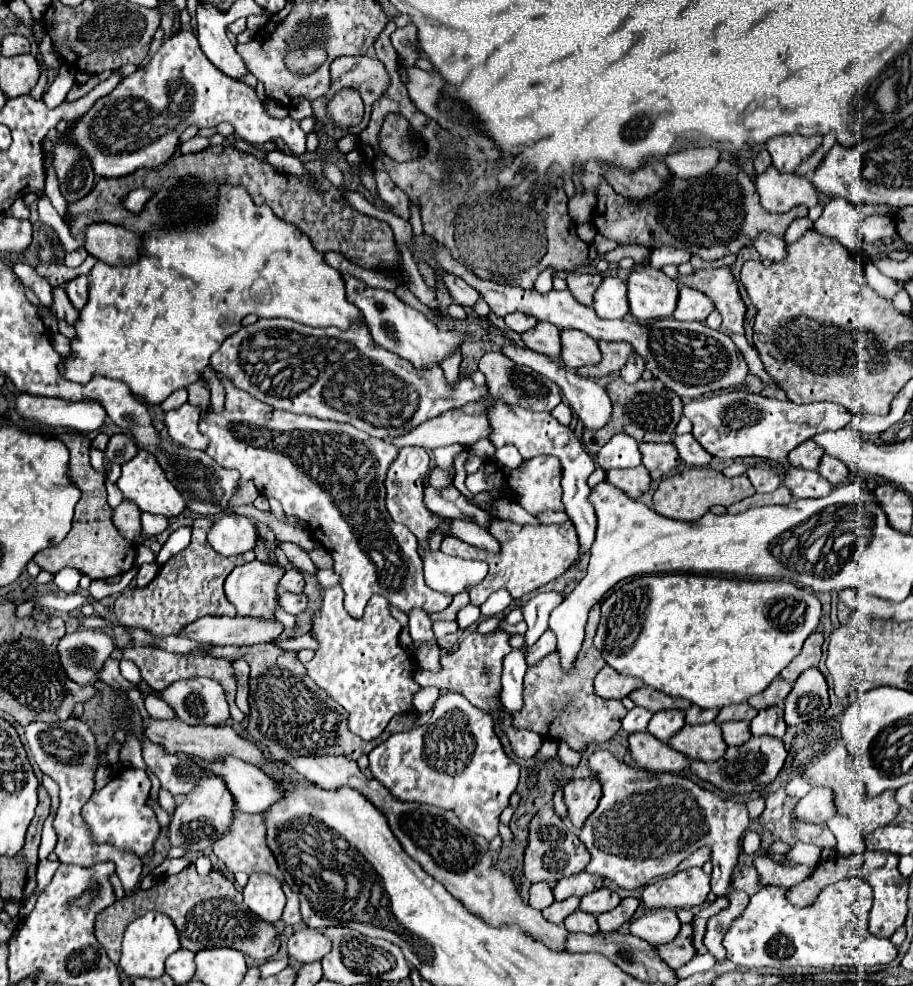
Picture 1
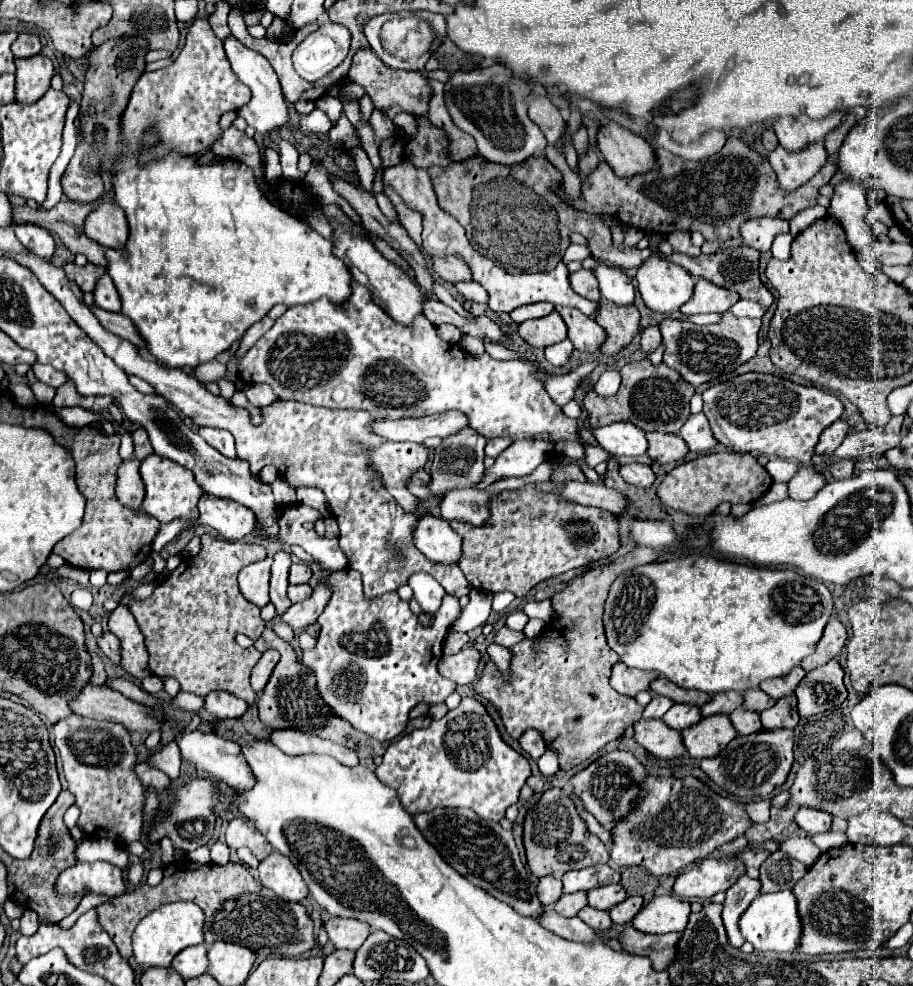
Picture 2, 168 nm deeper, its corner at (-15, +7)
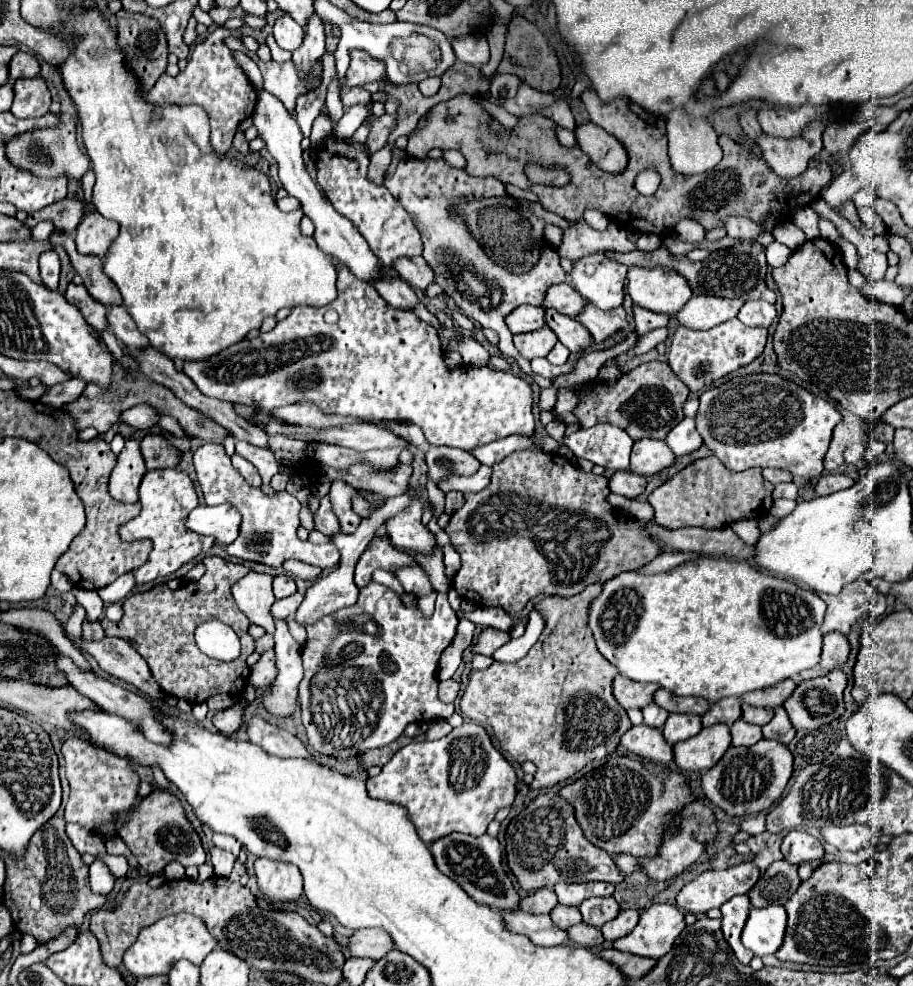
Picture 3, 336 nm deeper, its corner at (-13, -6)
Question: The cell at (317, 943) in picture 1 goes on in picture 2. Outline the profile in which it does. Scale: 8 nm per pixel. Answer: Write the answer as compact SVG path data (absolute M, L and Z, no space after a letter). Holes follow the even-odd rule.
M332 917L330 921L324 923L330 941L336 945L336 949L350 949L356 951L360 945L368 939L372 933L372 927L364 921L356 919L342 919L342 917Z

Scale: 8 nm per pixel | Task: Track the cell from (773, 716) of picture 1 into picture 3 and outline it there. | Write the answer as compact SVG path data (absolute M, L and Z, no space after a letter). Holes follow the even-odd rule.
M782 706L776 708L774 712L776 712L774 718L768 724L762 726L762 734L768 740L790 744L794 734L796 734L796 730L794 730L794 726L792 726L792 722L790 722L790 718L788 718L788 714L786 714L786 710Z

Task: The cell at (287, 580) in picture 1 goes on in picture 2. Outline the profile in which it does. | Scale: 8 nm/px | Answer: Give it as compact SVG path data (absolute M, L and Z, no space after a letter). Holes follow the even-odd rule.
M294 563L294 565L290 567L288 581L290 581L292 585L298 585L298 583L308 583L310 575L312 575L312 571L310 571L310 567L308 567L306 563Z

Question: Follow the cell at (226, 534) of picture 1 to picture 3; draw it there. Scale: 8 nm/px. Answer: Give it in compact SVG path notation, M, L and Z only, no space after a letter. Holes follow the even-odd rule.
M226 504L226 508L220 506L198 505L188 516L186 526L198 533L214 536L218 544L230 544L238 538L240 532L240 514L234 510L234 506Z

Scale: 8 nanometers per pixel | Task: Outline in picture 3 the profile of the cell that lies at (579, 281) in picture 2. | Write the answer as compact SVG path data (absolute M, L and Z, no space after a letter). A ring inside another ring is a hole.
M556 284L550 286L550 290L546 292L546 306L544 308L554 308L560 314L566 314L570 318L576 318L584 306L586 306L586 298L582 298L582 294L578 294L570 284Z

